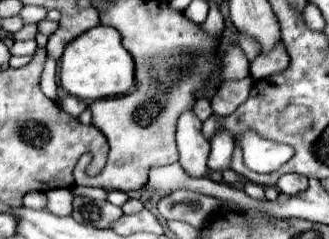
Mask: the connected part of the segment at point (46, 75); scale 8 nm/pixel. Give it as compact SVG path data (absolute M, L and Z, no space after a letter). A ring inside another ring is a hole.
M46 59L46 67L44 67L44 73L42 73L40 85L42 85L44 95L56 101L56 97L58 97L58 83L56 83L56 61L54 59Z

